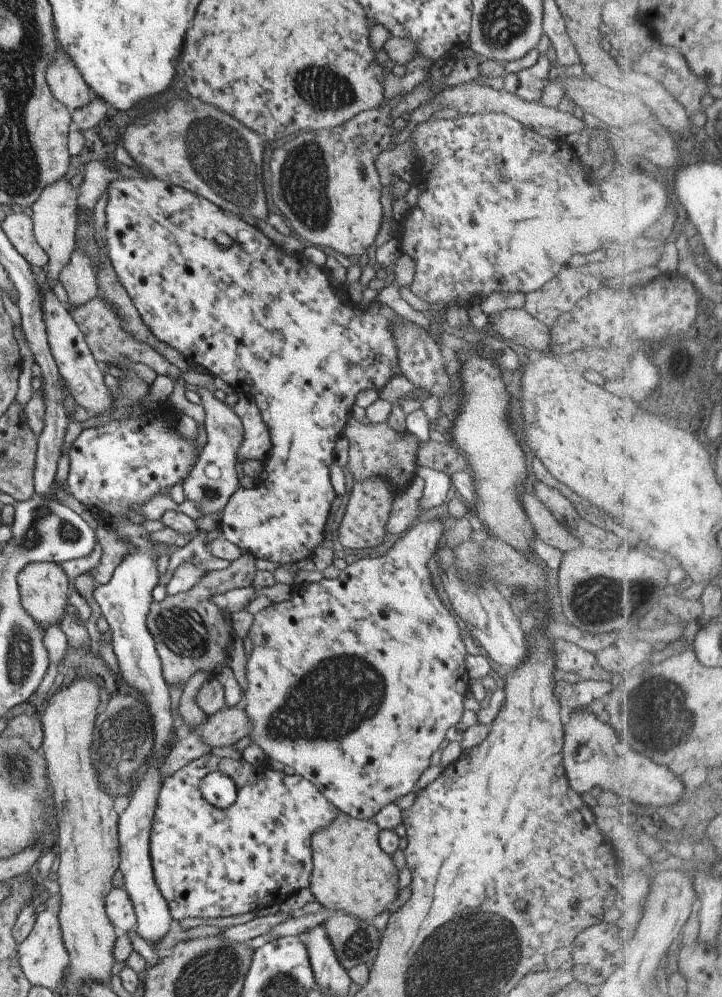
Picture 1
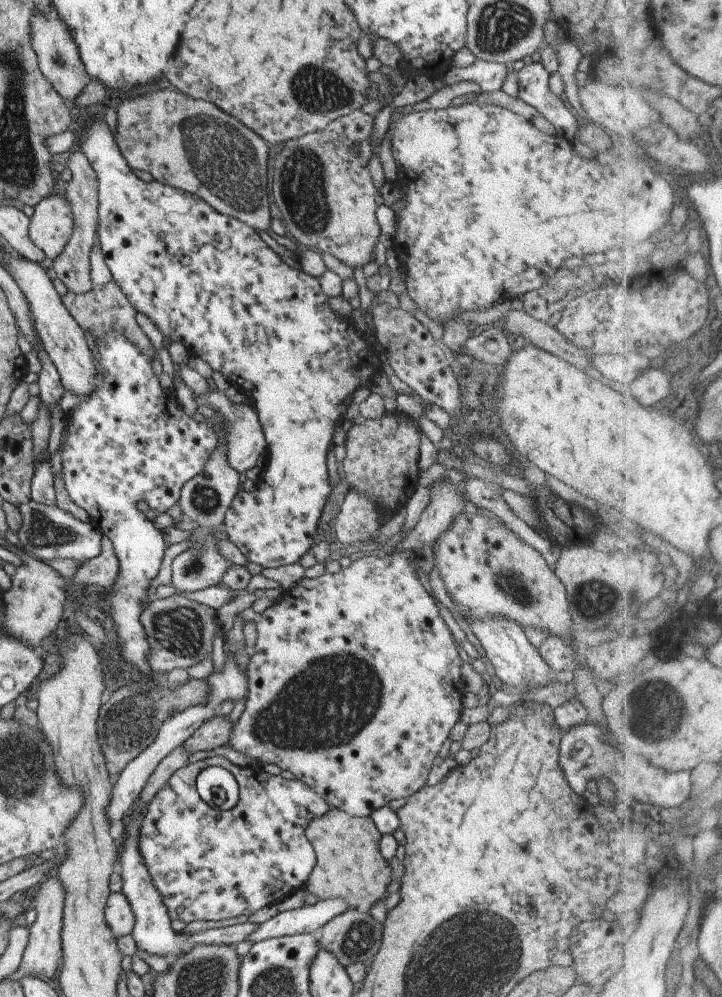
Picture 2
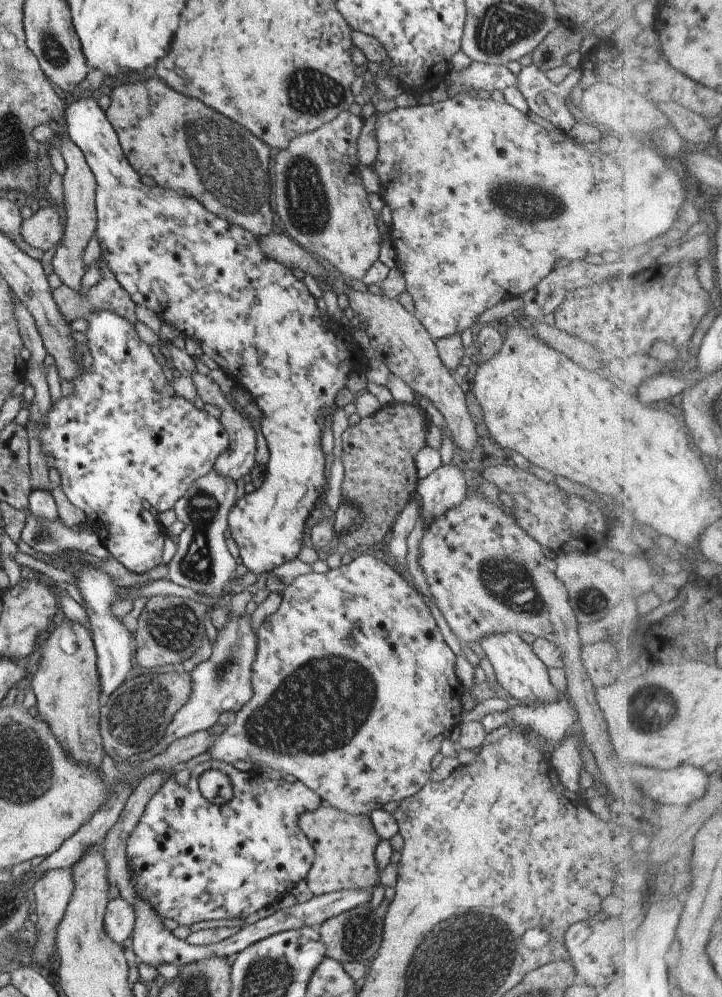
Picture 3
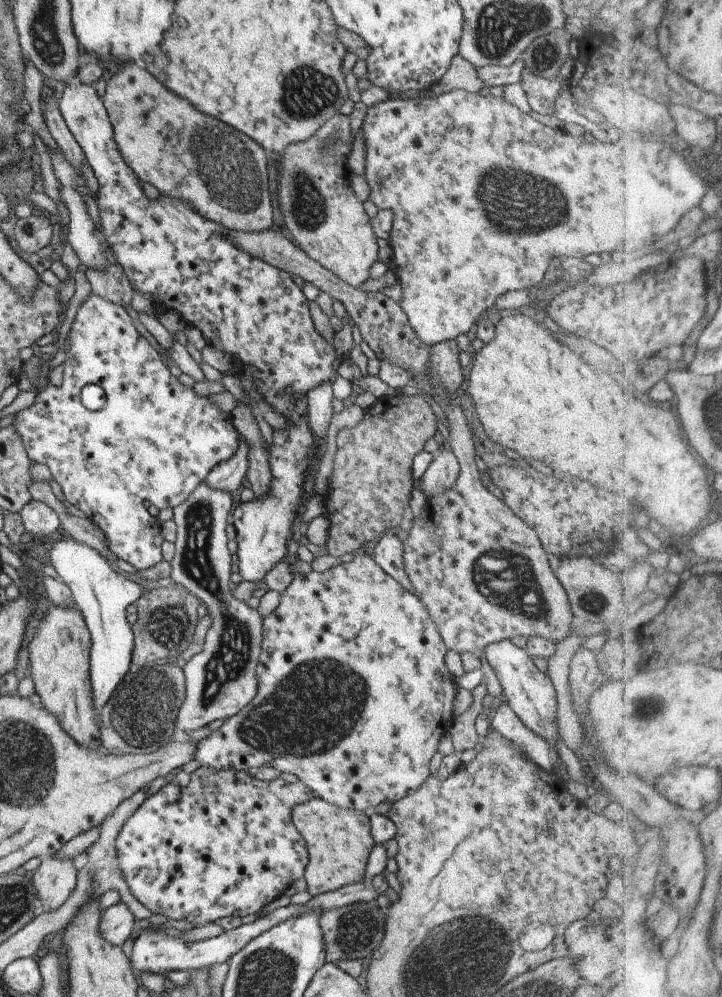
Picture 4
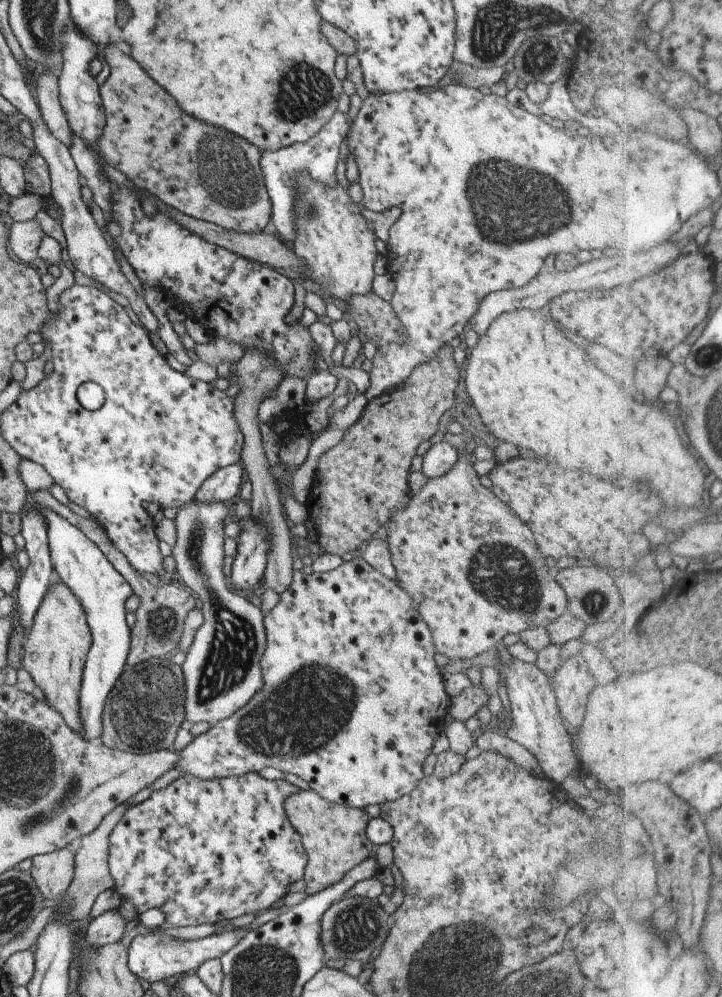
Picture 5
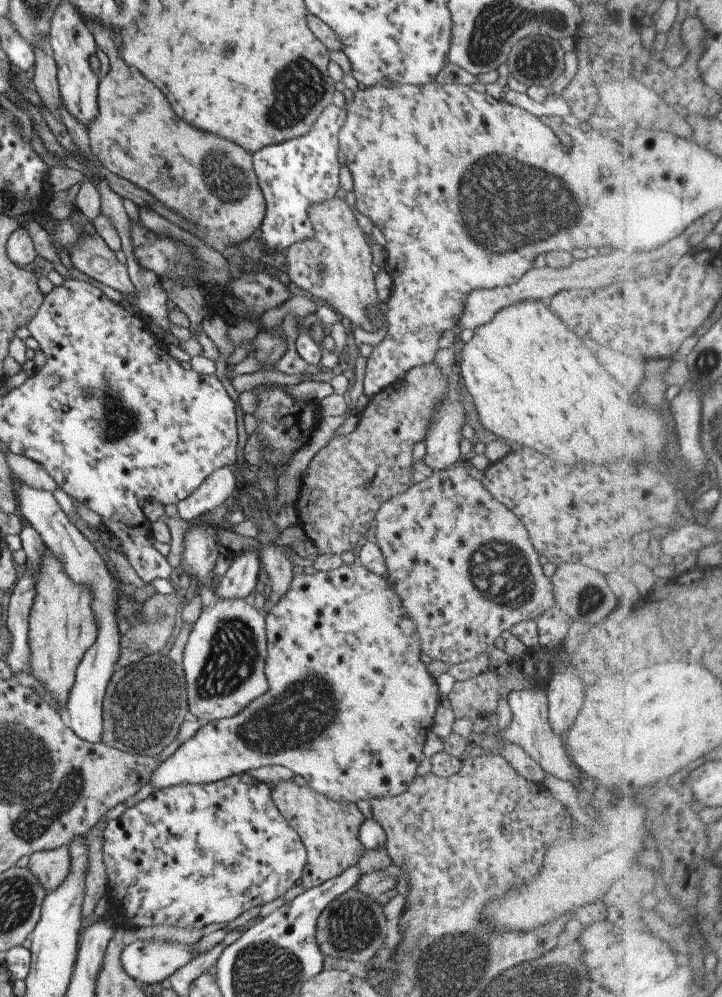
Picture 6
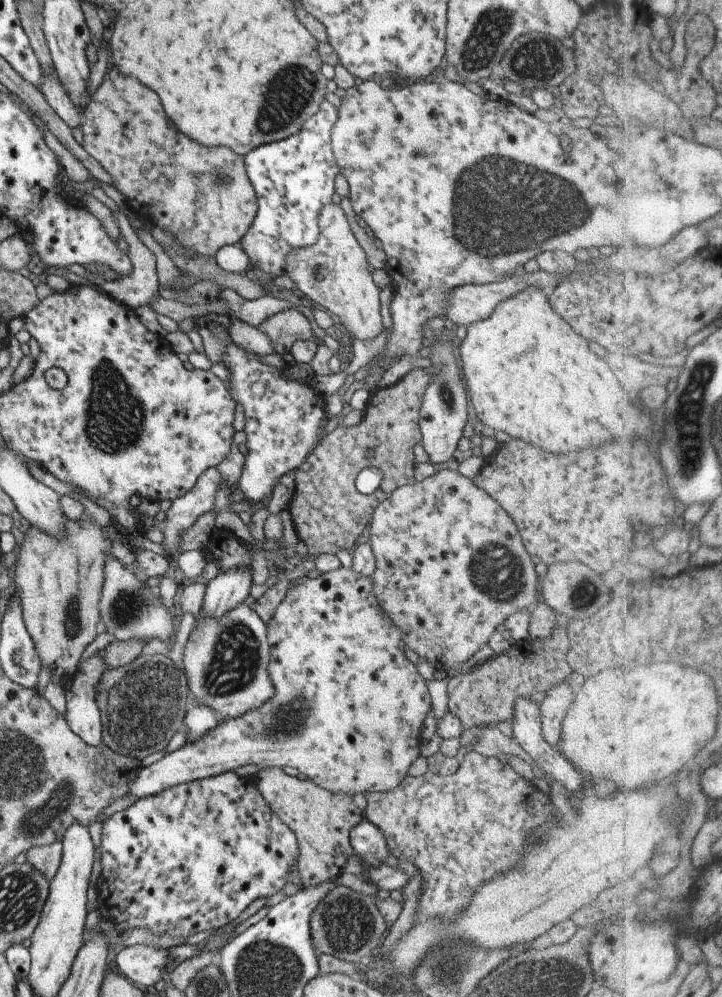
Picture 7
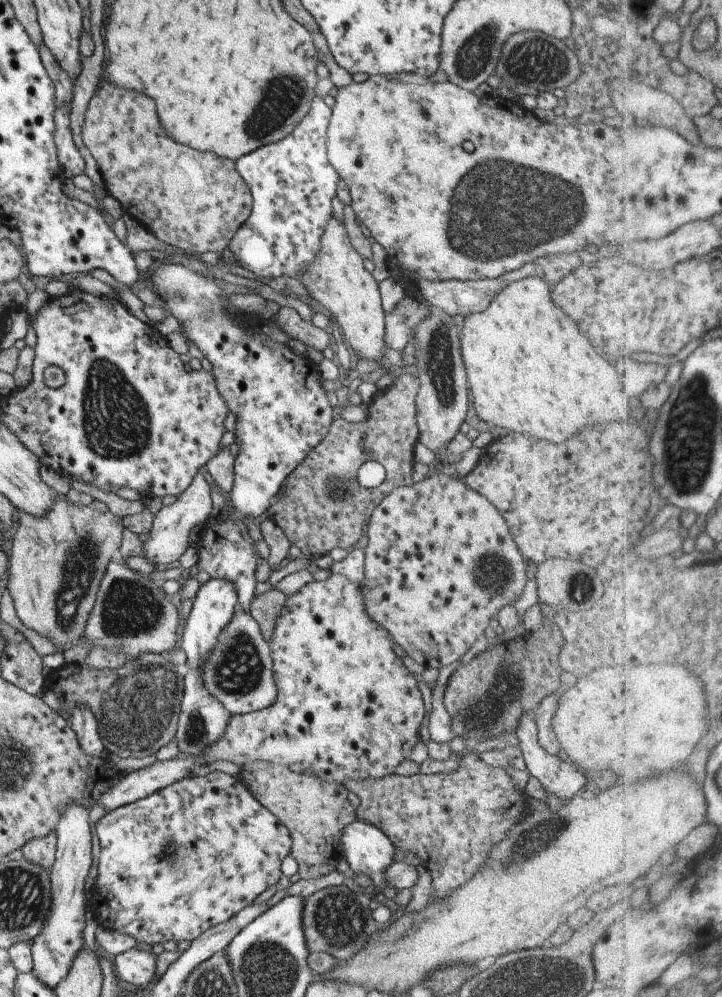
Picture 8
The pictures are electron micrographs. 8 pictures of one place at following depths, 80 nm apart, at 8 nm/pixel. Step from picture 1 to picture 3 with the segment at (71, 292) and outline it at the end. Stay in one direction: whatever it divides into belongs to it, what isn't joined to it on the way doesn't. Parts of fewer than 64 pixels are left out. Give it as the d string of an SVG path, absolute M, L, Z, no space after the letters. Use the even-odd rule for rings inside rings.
M59 123L52 127L58 134L55 142L61 148L60 154L66 166L64 176L62 177L62 205L65 211L66 222L64 224L62 242L60 246L55 248L51 258L51 266L53 273L57 275L57 278L59 278L63 285L68 289L77 291L79 282L81 282L81 276L83 276L83 272L86 270L86 264L81 259L81 256L83 256L83 250L85 250L87 242L91 240L91 234L93 234L96 227L96 210L94 207L96 182L89 166L85 162L83 153L66 136L63 124Z

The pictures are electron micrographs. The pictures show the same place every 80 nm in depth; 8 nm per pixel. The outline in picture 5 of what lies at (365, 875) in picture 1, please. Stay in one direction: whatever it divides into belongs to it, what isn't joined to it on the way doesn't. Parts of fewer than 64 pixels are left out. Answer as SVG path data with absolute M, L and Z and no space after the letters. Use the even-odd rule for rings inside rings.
M297 790L284 800L284 811L290 825L301 837L306 852L306 865L303 869L304 892L315 894L328 886L337 884L351 868L363 862L375 850L366 837L365 827L370 819L363 809L343 807L330 803L315 792Z

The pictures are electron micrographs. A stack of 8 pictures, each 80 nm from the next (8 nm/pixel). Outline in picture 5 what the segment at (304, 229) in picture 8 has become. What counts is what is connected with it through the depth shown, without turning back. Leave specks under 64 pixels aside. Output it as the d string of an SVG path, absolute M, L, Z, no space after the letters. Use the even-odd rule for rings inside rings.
M335 111L331 115L331 118L325 121L324 126L304 143L295 143L276 151L267 151L260 154L262 177L270 200L270 222L268 229L271 229L283 242L290 244L295 234L292 223L292 192L296 189L294 186L296 176L301 171L307 171L313 180L332 187L336 180L335 166L337 166L339 144L341 144L341 140L343 140L345 134L348 132L347 127L347 116Z

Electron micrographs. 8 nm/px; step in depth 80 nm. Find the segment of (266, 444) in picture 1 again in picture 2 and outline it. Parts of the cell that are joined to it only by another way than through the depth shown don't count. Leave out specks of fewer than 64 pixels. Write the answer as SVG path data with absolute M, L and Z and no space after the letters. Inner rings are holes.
M210 388L205 395L199 398L201 404L205 404L215 411L219 411L224 416L226 422L226 437L228 443L226 444L226 459L229 466L236 470L238 474L245 472L249 468L255 466L257 458L264 454L266 450L266 442L261 430L254 407L247 399L243 403L233 403L229 401L223 391L213 392Z

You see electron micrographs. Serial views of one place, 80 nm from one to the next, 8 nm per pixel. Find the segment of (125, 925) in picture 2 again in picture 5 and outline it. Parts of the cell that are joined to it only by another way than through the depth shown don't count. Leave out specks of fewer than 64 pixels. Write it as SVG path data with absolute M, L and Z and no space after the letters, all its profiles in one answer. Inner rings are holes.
M111 909L91 919L84 931L83 939L90 944L90 947L117 942L125 932L126 922L117 910Z

